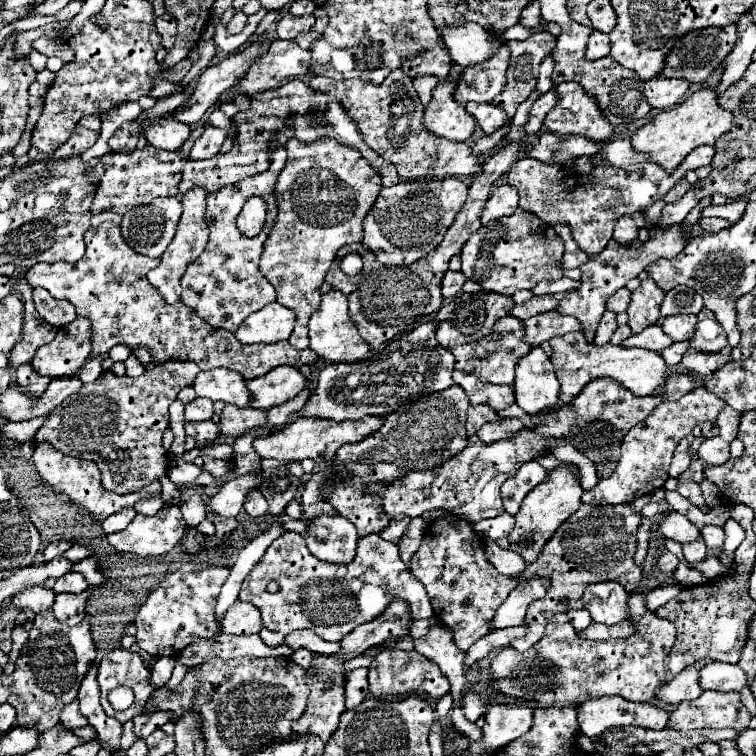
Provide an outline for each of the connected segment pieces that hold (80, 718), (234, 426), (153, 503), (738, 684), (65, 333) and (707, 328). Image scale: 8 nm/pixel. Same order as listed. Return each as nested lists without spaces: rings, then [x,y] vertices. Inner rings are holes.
[[[76,701],[68,703],[68,705],[62,709],[60,723],[62,723],[64,727],[68,727],[68,729],[72,729],[72,727],[84,727],[84,725],[88,725],[88,721],[84,719],[84,715],[82,715],[82,713],[78,711],[78,707],[76,707]]]
[[[226,405],[224,411],[220,413],[218,429],[226,437],[238,437],[252,431],[254,427],[262,427],[264,423],[266,423],[266,411],[262,409],[246,407],[244,411],[240,411],[240,407]]]
[[[158,497],[158,499],[140,499],[140,501],[134,505],[136,513],[142,513],[142,515],[154,515],[154,513],[160,511],[160,507],[162,507],[160,497]]]
[[[710,661],[704,671],[700,671],[700,683],[704,689],[714,689],[722,693],[740,691],[746,685],[746,673],[738,665]]]
[[[76,317],[68,327],[60,327],[54,341],[42,345],[34,359],[32,369],[38,375],[70,377],[76,375],[92,353],[92,321]]]
[[[702,309],[698,313],[698,327],[696,327],[696,335],[690,341],[690,347],[702,353],[718,353],[726,345],[728,341],[726,341],[724,329],[716,323],[716,317],[712,315],[712,311]]]

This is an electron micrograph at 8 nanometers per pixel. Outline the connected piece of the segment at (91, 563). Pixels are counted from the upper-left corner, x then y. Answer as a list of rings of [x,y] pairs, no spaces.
[[[86,557],[86,559],[78,561],[76,565],[72,565],[72,571],[76,571],[76,573],[84,575],[84,577],[86,577],[86,581],[88,581],[90,585],[98,585],[100,581],[104,581],[104,577],[98,573],[96,561],[94,561],[92,557]]]

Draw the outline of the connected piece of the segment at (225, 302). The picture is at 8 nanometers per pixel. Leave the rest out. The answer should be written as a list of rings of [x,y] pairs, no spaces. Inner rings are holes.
[[[278,147],[272,153],[272,165],[268,167],[268,171],[264,171],[252,179],[242,179],[240,183],[234,183],[232,187],[224,187],[224,191],[218,191],[216,195],[208,195],[208,199],[206,199],[208,201],[206,223],[210,227],[210,239],[208,239],[208,245],[202,251],[202,255],[188,265],[186,273],[182,277],[182,303],[188,305],[190,309],[194,309],[196,315],[200,315],[212,327],[236,331],[238,325],[250,313],[276,301],[276,291],[268,283],[268,279],[264,279],[260,275],[258,261],[262,255],[264,241],[266,241],[272,225],[276,223],[278,207],[276,207],[274,187],[276,187],[280,171],[284,169],[284,163],[286,163],[286,151],[282,147]],[[252,195],[260,195],[266,199],[268,213],[266,213],[266,225],[264,225],[262,233],[258,237],[248,239],[248,237],[240,235],[240,231],[234,225],[246,199],[222,199],[222,197],[252,197]]]

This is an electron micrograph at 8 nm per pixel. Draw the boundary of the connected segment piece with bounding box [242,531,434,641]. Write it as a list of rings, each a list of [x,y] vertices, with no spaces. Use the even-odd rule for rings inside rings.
[[[286,531],[274,541],[274,545],[268,547],[264,559],[254,565],[242,583],[242,601],[248,601],[260,609],[263,626],[270,631],[288,635],[294,629],[312,629],[324,641],[340,641],[356,625],[382,615],[394,597],[402,597],[410,603],[412,619],[434,615],[424,587],[402,563],[398,547],[380,539],[380,535],[362,537],[352,563],[330,565],[310,555],[300,533]],[[272,579],[280,583],[280,591],[274,595],[266,591],[268,583],[264,583]]]

